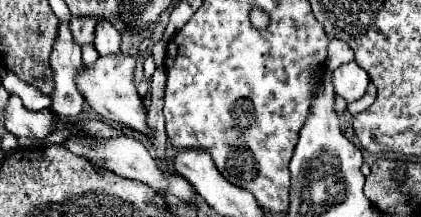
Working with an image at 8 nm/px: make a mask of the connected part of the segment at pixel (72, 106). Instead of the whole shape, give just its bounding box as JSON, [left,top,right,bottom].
[51,26,83,116]

